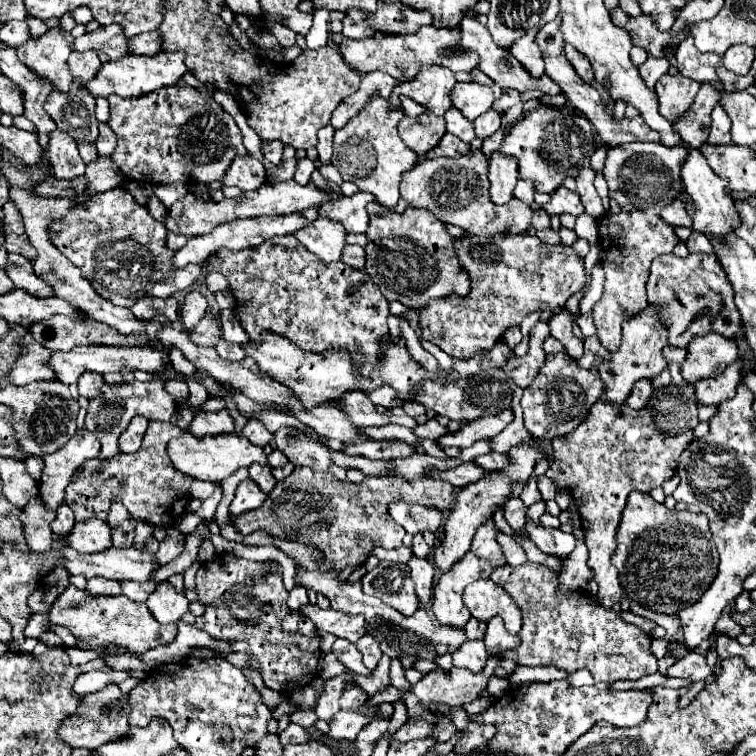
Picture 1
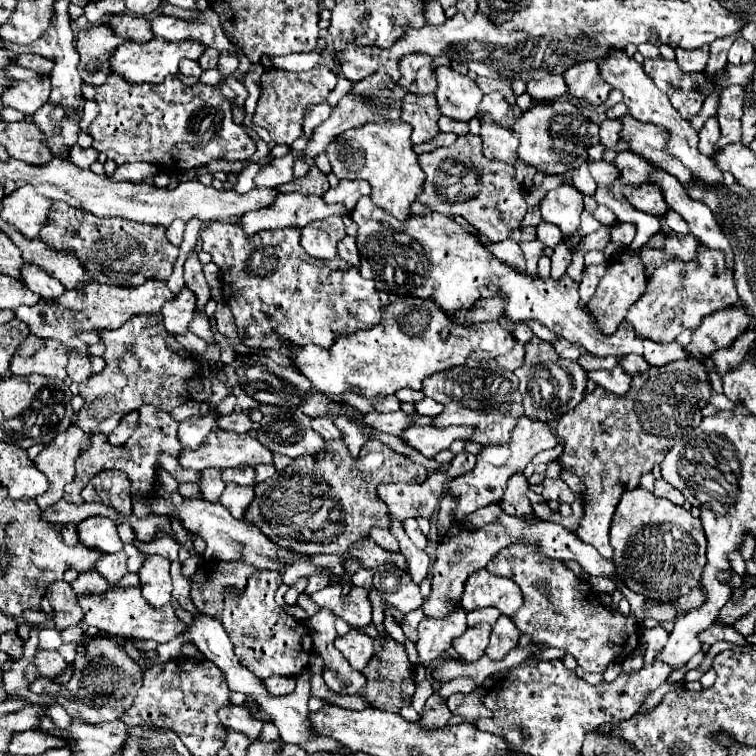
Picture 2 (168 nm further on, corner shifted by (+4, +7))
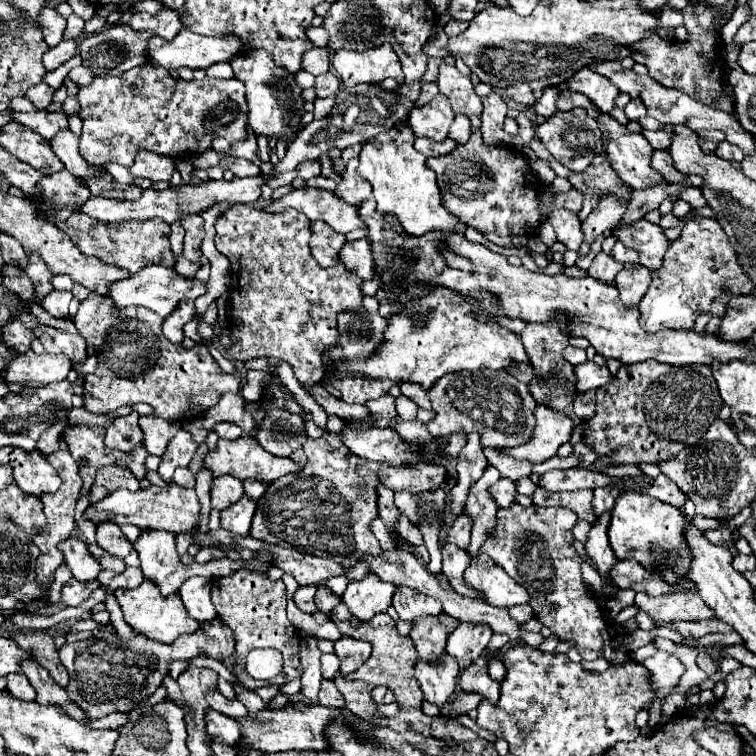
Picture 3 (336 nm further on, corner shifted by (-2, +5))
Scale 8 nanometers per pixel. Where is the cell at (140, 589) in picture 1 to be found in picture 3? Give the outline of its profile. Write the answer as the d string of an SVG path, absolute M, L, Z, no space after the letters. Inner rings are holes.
M88 545L92 557L94 557L94 559L104 567L104 569L110 569L110 571L116 571L116 573L122 573L122 571L126 569L126 565L124 565L122 559L112 557L112 555L106 555L106 551L102 551L102 549L94 551L94 547L98 547L98 545Z

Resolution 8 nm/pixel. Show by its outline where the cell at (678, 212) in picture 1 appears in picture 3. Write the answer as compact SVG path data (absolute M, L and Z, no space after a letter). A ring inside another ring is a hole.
M606 197L598 203L596 209L592 209L592 213L588 215L588 219L582 223L582 245L578 249L578 257L584 257L590 253L590 243L592 239L596 239L598 235L602 235L604 231L610 231L624 215L628 201L618 201L614 197Z

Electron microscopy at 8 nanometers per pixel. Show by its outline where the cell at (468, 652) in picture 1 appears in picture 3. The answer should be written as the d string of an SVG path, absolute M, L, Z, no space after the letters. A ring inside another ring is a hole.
M460 623L450 635L448 635L448 645L446 651L462 661L476 661L480 657L480 653L486 649L488 641L492 637L492 629L490 625L484 623Z

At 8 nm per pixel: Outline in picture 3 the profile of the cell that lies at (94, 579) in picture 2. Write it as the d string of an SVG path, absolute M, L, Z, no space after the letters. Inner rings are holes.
M70 579L64 587L62 587L62 597L60 597L60 605L62 607L78 607L80 603L84 603L90 593L100 587L98 581L94 583L78 583L76 579Z

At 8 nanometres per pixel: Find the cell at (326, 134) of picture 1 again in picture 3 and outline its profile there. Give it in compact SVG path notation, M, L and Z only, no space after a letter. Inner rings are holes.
M328 97L328 99L316 99L314 101L316 109L314 109L314 119L322 119L330 113L330 109L334 107L334 97Z

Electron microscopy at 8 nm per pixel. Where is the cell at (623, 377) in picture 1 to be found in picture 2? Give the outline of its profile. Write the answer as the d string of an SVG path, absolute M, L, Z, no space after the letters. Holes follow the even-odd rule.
M700 245L694 261L684 263L672 259L650 275L644 295L632 305L626 321L632 323L638 337L648 337L652 341L674 341L684 329L696 329L706 315L734 307L736 303L736 283L724 263L724 253Z

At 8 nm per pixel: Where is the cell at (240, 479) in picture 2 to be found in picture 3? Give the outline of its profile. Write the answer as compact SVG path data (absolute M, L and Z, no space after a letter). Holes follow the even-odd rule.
M222 475L216 477L212 481L212 489L210 489L210 501L212 501L212 509L226 509L230 507L230 503L238 501L244 495L242 489L242 481L230 477L230 475Z

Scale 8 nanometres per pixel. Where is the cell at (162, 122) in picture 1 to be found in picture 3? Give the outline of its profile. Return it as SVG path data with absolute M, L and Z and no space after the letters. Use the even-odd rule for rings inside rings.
M134 67L118 77L94 77L90 85L78 87L78 103L80 103L80 119L82 119L82 135L80 135L80 155L88 163L106 165L106 163L118 163L124 167L130 167L134 163L134 157L138 151L154 151L158 155L166 157L182 157L186 153L202 153L210 149L210 143L214 137L224 137L230 143L232 141L244 141L248 137L246 133L246 93L242 87L242 81L230 79L174 79L168 71L162 71L162 67ZM110 79L120 79L122 85L110 85ZM98 83L100 91L96 91L96 97L92 93L92 85Z

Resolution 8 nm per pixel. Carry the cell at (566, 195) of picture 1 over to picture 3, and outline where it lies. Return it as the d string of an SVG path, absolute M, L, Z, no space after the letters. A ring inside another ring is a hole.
M554 209L548 217L550 225L556 231L556 239L560 243L564 243L568 249L578 251L580 243L582 243L582 229L580 229L580 219L576 213L568 211L568 209Z

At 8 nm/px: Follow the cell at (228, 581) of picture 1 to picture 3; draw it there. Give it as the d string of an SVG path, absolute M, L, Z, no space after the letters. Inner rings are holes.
M236 571L230 577L216 579L212 583L212 603L218 611L218 617L234 631L236 653L242 655L242 665L246 671L246 655L256 647L274 647L282 649L286 645L298 645L298 631L286 617L286 587L282 581L270 581L266 573Z

